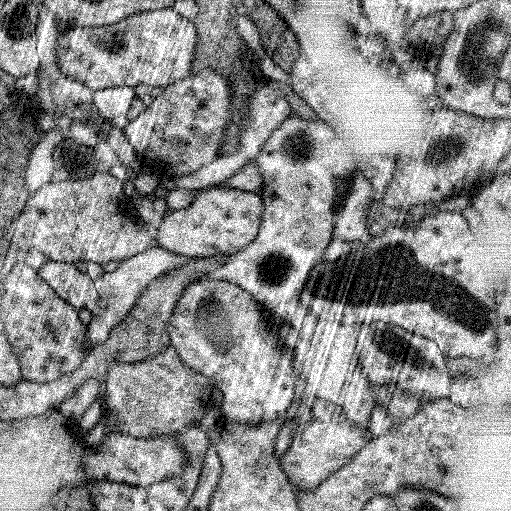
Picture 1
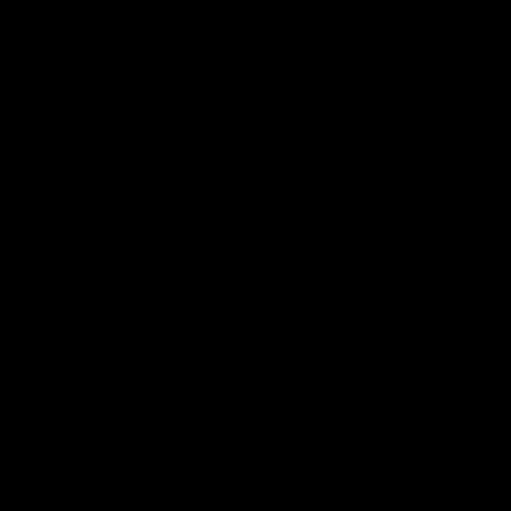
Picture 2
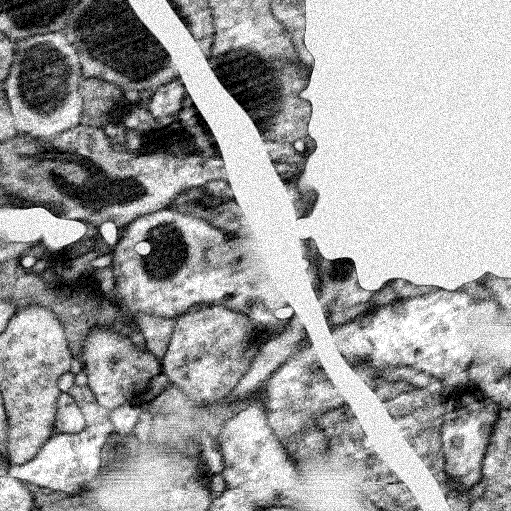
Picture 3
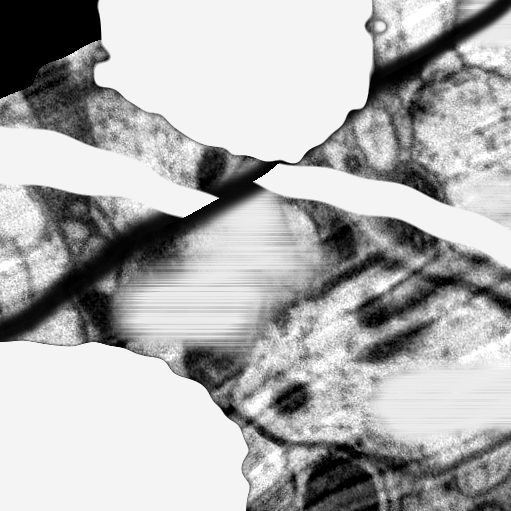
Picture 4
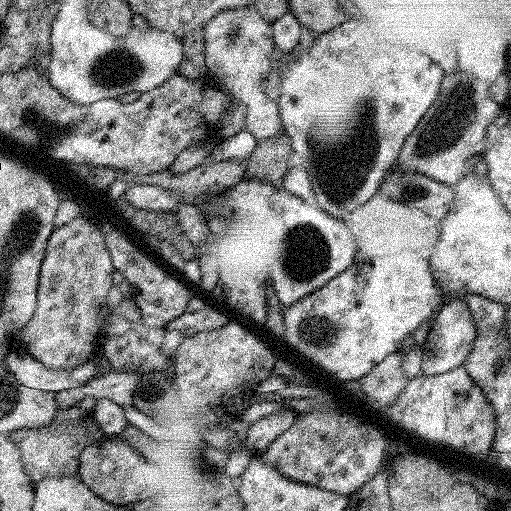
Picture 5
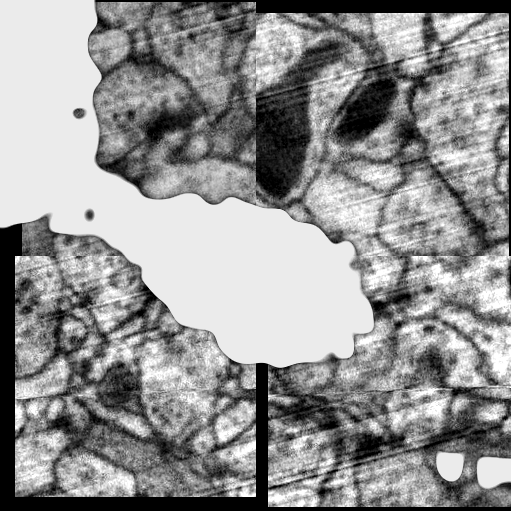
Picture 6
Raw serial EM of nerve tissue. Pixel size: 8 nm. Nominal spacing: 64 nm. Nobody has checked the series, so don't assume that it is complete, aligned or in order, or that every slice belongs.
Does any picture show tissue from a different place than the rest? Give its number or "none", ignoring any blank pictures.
4

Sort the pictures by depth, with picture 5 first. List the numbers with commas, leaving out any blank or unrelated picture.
5, 6, 1, 3

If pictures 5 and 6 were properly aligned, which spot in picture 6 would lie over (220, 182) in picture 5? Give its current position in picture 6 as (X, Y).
(181, 166)

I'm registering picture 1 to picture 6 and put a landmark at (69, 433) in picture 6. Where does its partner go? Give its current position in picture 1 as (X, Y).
(14, 119)

